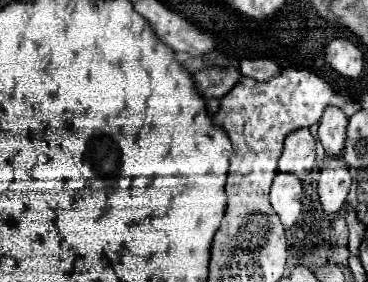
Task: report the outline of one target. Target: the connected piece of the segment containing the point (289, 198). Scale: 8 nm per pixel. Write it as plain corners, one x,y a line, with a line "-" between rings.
279,173
273,179
271,205
281,217
285,229
289,229
295,223
295,213
301,211
301,197
303,197
303,187
295,175

